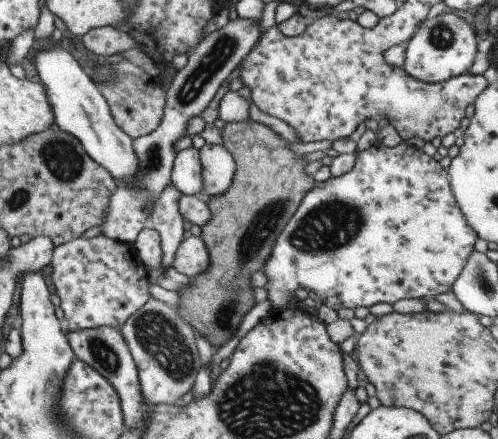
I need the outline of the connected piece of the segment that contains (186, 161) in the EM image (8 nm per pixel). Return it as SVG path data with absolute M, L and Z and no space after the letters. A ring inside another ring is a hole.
M200 143L180 151L173 180L184 195L201 196L206 192L207 178L204 173Z

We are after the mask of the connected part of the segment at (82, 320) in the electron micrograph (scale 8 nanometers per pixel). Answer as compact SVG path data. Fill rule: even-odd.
M96 236L96 238L78 238L77 240L58 246L53 262L53 281L62 298L62 308L65 312L65 320L68 322L68 333L76 330L87 330L99 327L117 327L122 329L132 316L136 315L150 300L152 300L152 288L150 288L149 269L139 259L133 245L124 244L123 241L112 240L108 236Z

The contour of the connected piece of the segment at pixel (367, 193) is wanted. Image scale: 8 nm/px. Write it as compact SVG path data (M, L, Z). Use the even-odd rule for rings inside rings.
M404 141L391 148L375 143L356 155L356 163L347 174L331 177L325 182L319 182L316 188L312 188L312 192L304 200L303 207L300 208L295 219L291 221L291 224L288 224L283 235L280 236L279 243L276 244L275 254L268 262L265 273L269 279L266 286L270 290L269 300L274 308L287 308L296 303L296 292L300 288L304 288L315 292L320 296L323 304L338 311L342 308L354 310L361 307L370 308L380 302L393 306L398 300L432 298L452 289L456 278L468 260L468 256L474 251L476 240L478 240L476 232L472 230L472 226L464 218L464 212L460 210L460 204L456 202L452 193L447 169L443 168L440 162L425 154L422 149L406 145Z

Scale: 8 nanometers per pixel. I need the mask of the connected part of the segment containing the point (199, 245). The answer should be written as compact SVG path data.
M195 235L184 240L174 267L192 279L206 274L212 267L212 256L207 242L201 236Z

